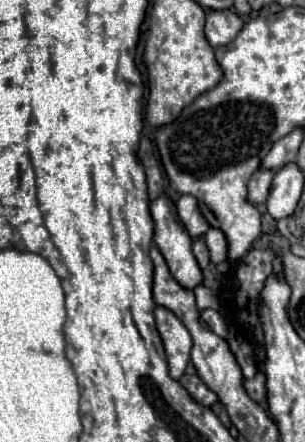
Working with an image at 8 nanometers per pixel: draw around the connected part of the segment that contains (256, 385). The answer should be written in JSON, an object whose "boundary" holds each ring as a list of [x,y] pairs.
{"boundary":[[[257,373],[253,379],[247,379],[245,381],[245,389],[249,393],[249,397],[253,401],[265,401],[267,399],[267,389],[265,389],[265,375],[263,373]]]}

